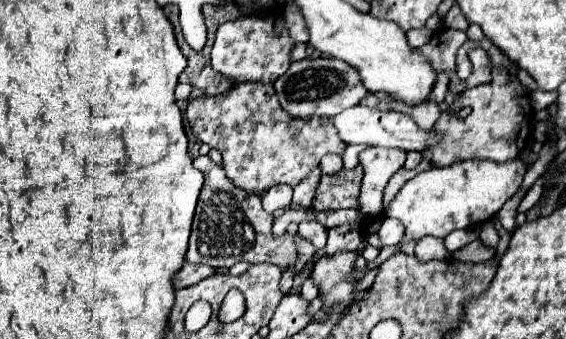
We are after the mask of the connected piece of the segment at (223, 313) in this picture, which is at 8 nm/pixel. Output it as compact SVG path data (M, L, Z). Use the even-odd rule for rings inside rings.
M232 288L225 296L219 308L221 322L235 322L245 314L245 300L239 290Z

